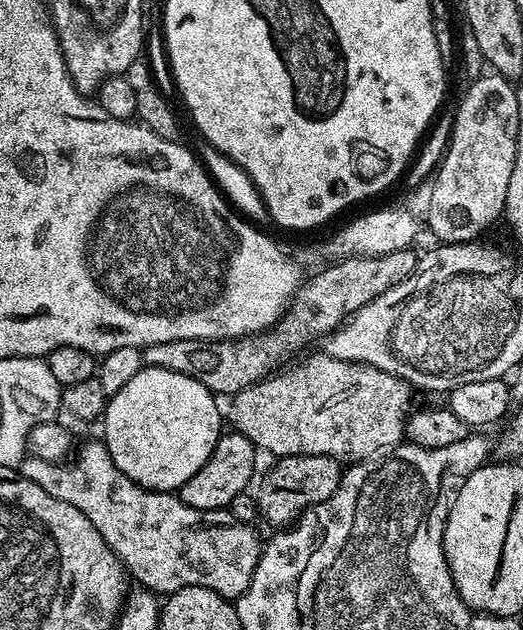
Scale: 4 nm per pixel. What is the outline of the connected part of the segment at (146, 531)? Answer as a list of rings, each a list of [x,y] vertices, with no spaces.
[[[105,441],[86,442],[83,446],[81,443],[76,456],[64,462],[26,456],[20,469],[32,484],[40,484],[48,496],[80,508],[139,587],[158,596],[169,596],[185,586],[203,586],[231,600],[248,588],[264,545],[264,538],[253,530],[255,527],[233,516],[227,517],[227,522],[221,522],[218,516],[211,517],[214,519],[209,522],[209,517],[202,516],[199,522],[178,526],[177,493],[146,490],[128,480],[116,468]]]

